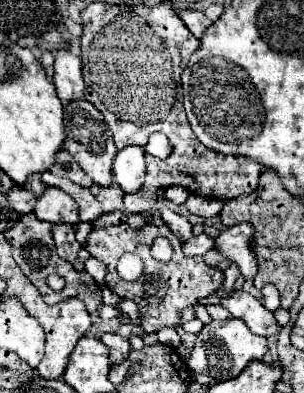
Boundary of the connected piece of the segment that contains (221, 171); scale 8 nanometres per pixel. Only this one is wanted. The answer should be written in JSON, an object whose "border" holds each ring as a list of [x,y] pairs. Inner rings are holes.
{"border":[[[167,114],[167,122],[159,122],[159,126],[155,126],[155,132],[163,132],[169,138],[173,150],[163,160],[149,154],[145,156],[147,160],[145,184],[135,194],[123,196],[123,204],[127,212],[133,212],[133,214],[149,212],[155,204],[155,190],[171,186],[171,184],[181,184],[191,192],[197,192],[203,196],[217,196],[223,200],[249,194],[257,188],[261,166],[243,156],[215,154],[213,150],[207,150],[207,146],[199,146],[199,140],[195,138],[195,134],[191,134],[191,126],[187,126],[185,114]]]}

